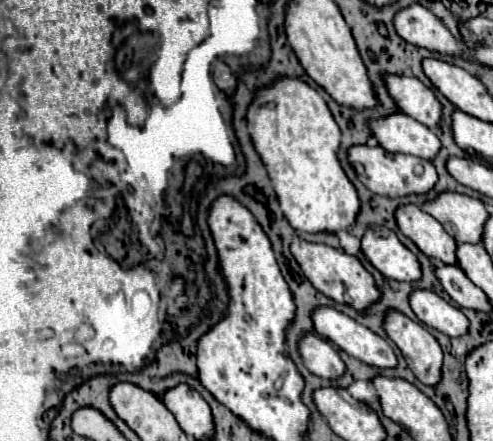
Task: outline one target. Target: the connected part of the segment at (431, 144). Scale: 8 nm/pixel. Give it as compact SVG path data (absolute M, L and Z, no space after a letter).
M401 111L383 119L373 119L369 125L379 145L391 153L411 153L433 161L441 149L439 137L429 127Z

